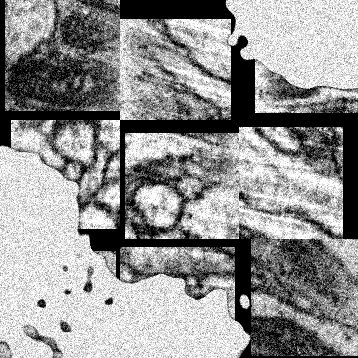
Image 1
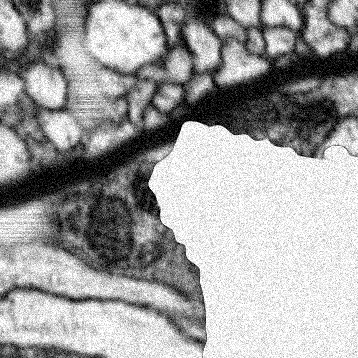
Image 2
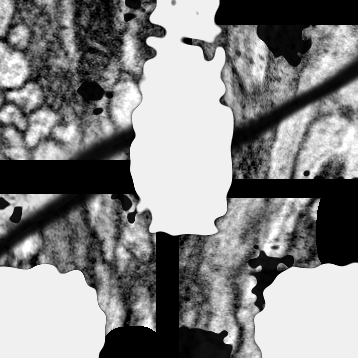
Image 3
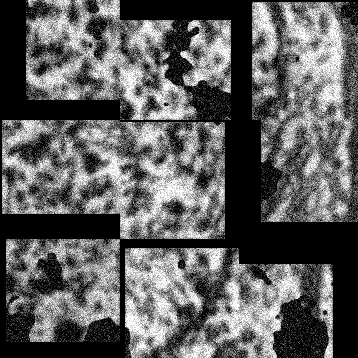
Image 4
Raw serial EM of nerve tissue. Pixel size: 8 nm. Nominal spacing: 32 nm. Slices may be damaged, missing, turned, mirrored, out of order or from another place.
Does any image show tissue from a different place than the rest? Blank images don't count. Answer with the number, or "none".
4

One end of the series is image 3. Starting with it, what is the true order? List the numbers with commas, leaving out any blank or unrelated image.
3, 1, 2

